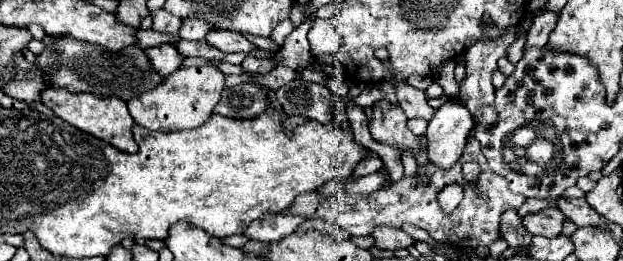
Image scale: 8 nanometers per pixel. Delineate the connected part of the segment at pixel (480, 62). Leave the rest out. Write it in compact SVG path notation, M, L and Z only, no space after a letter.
M515 29L505 31L495 43L475 43L465 53L467 75L461 81L461 91L457 101L463 103L473 117L491 105L495 99L495 87L491 85L491 75L497 69L497 59L505 57L505 49L515 41Z

